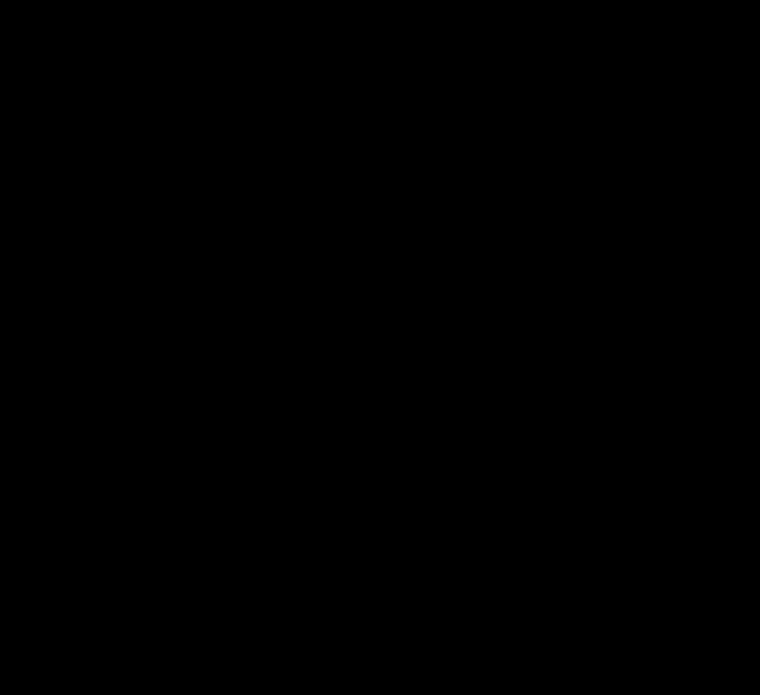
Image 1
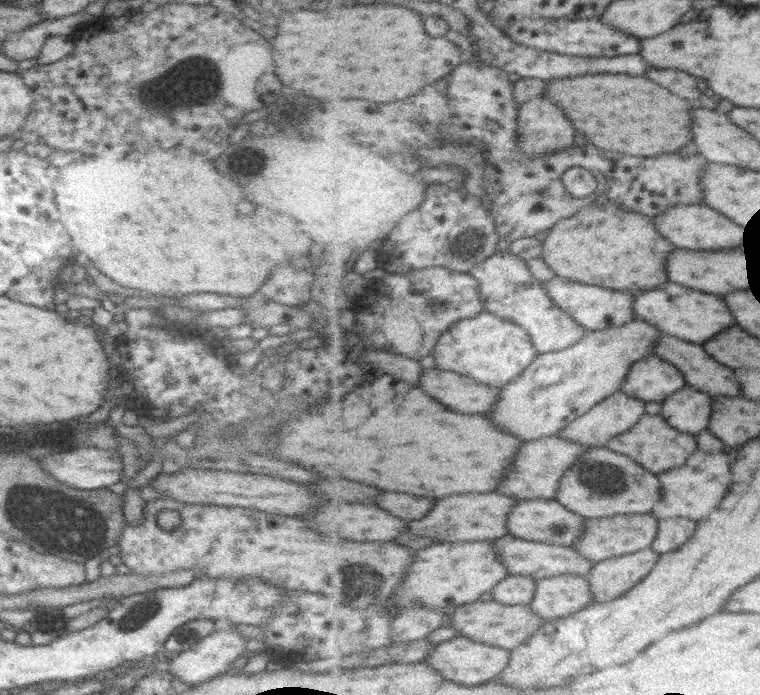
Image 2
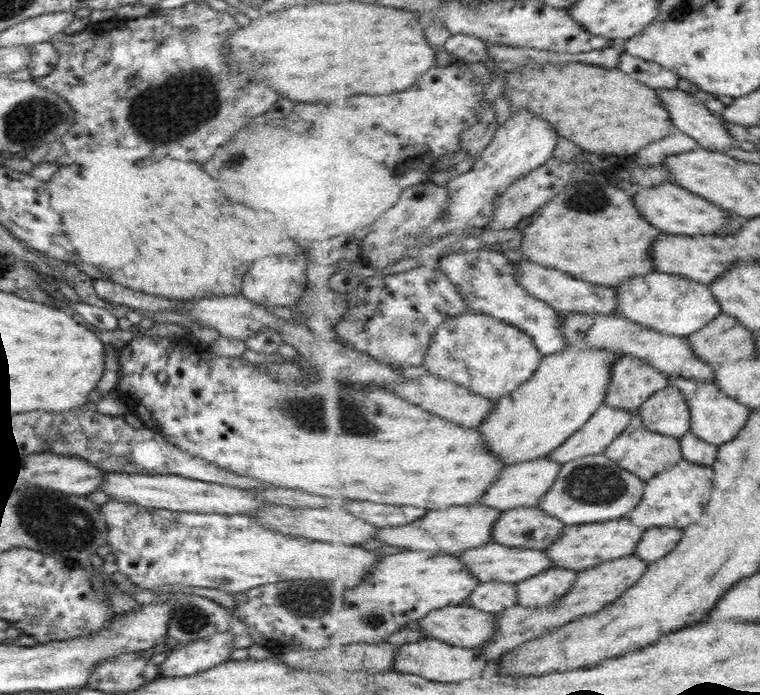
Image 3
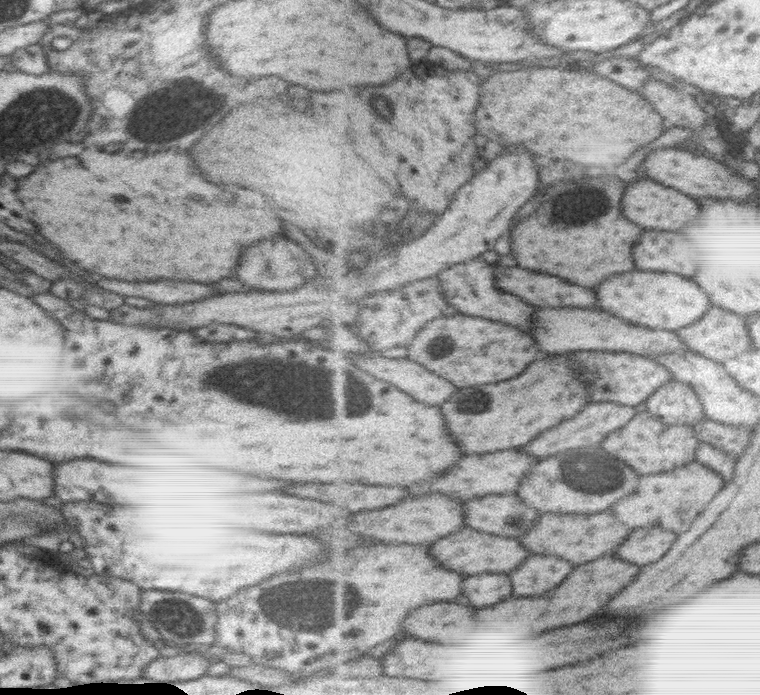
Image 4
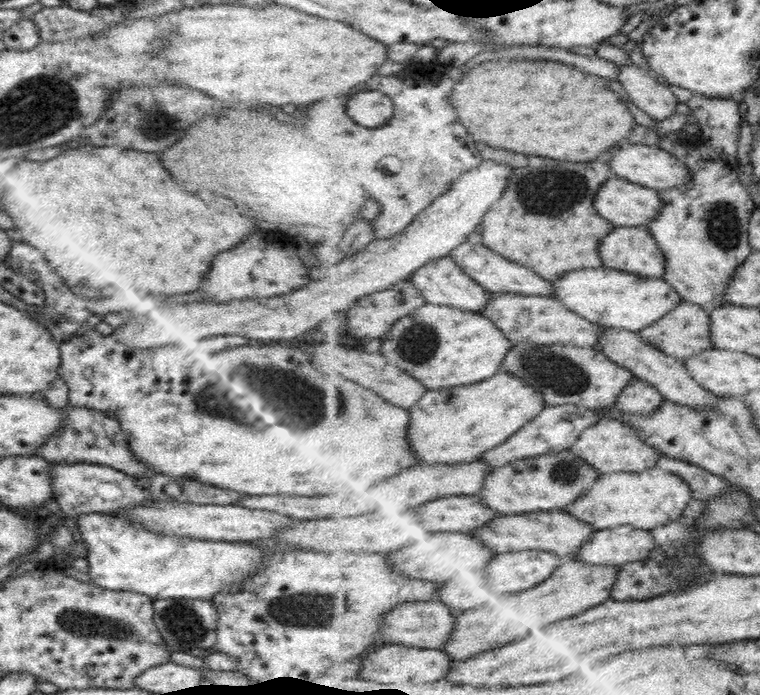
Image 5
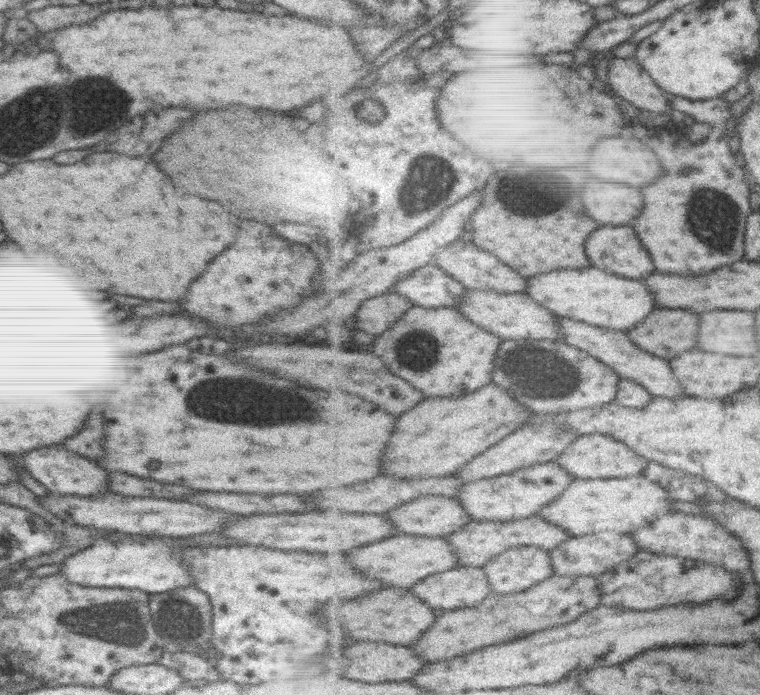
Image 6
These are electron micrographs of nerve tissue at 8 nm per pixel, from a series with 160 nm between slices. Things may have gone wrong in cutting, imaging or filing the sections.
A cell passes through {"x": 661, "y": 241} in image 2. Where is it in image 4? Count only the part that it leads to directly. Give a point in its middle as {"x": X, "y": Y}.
{"x": 580, "y": 235}

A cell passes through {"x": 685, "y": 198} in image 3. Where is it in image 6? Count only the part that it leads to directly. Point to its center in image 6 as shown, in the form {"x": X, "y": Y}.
{"x": 609, "y": 203}

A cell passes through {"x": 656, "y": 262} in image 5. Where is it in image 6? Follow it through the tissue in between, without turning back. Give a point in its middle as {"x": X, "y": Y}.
{"x": 617, "y": 248}

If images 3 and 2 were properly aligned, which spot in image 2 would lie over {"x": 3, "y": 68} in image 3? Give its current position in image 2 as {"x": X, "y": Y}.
{"x": 5, "y": 56}

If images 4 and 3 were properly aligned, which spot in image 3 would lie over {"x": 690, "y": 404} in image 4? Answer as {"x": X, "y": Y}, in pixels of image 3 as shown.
{"x": 666, "y": 410}

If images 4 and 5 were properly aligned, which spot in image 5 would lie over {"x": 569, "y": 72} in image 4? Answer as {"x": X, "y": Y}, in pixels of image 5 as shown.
{"x": 569, "y": 63}

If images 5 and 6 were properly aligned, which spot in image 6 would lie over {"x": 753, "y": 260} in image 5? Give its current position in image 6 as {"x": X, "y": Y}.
{"x": 757, "y": 264}

